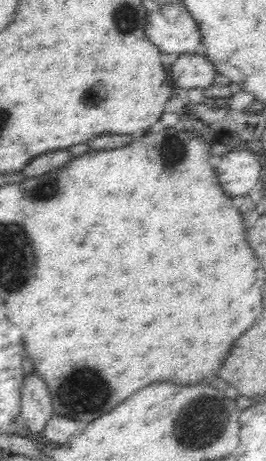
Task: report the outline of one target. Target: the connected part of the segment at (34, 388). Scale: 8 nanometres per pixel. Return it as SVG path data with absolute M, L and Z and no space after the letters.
M37 374L26 376L21 394L21 416L25 421L24 433L42 434L44 426L55 415L48 385Z

